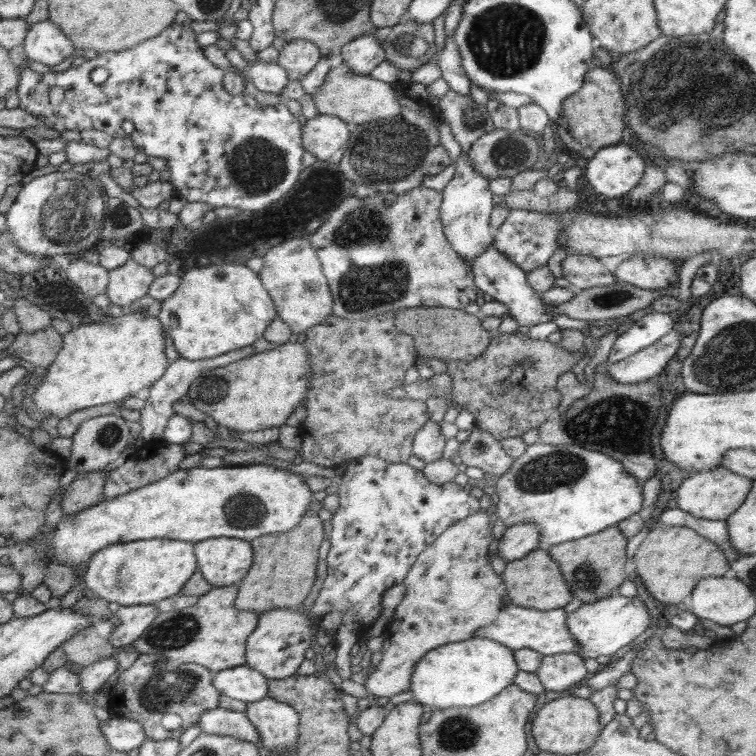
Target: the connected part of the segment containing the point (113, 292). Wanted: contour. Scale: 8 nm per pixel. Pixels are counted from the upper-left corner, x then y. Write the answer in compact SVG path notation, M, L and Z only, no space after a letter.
M131 256L128 265L111 272L112 282L107 294L113 304L127 310L136 300L148 296L151 286L157 281L156 274Z

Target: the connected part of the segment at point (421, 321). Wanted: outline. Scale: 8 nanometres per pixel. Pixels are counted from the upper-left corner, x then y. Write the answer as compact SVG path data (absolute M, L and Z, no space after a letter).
M436 306L432 308L412 307L396 312L401 335L415 339L420 356L450 360L473 360L490 348L492 332L485 330L478 317L465 310Z

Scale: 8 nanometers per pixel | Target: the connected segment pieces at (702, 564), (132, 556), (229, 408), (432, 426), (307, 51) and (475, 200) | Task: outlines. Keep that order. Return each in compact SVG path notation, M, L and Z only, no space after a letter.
M659 522L648 532L646 538L640 542L633 557L636 570L634 575L642 579L646 590L664 604L678 604L681 608L682 600L690 596L696 583L706 577L722 577L731 574L731 566L721 549L704 536L687 526L666 526Z
M157 538L115 544L99 550L92 557L85 580L97 597L108 602L124 606L156 605L182 594L199 568L197 543Z
M300 342L287 343L275 350L257 353L230 366L203 373L193 382L186 401L212 416L232 435L245 436L251 431L280 428L296 412L300 402L306 396L308 398L313 387L313 370L307 346Z
M430 419L417 434L415 454L426 463L438 462L444 458L448 438L442 434L439 422Z
M298 39L280 52L278 62L288 70L291 80L303 81L325 57L315 42Z
M467 152L461 153L456 161L456 170L453 178L447 184L445 191L445 205L443 206L442 221L446 227L446 237L450 239L458 257L466 263L472 264L490 246L494 238L494 231L490 226L490 214L493 210L495 195L492 192L491 182L480 174L469 161Z

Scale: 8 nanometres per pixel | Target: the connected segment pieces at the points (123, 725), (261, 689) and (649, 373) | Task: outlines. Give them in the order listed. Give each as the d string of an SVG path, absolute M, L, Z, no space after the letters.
M117 717L102 722L103 731L110 745L121 752L141 749L149 740L144 725L136 720Z
M246 664L217 672L214 685L222 694L245 703L254 703L270 697L268 676Z
M672 330L666 336L662 336L656 344L643 348L624 360L609 363L607 371L614 380L624 384L652 379L661 373L680 346L682 338Z

